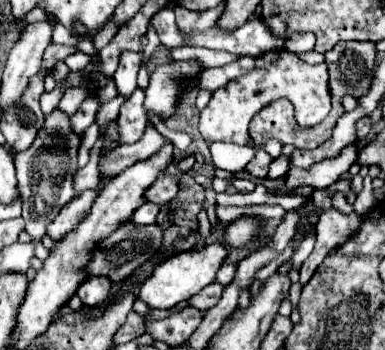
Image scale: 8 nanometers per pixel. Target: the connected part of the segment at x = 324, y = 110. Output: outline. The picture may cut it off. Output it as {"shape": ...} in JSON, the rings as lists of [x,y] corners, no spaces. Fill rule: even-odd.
{"shape":[[[288,50],[268,52],[256,58],[252,72],[232,80],[224,88],[216,90],[210,104],[200,112],[198,130],[202,138],[212,142],[230,142],[240,146],[250,146],[252,138],[248,134],[250,120],[268,104],[278,98],[286,98],[294,106],[294,118],[298,126],[316,126],[330,112],[330,88],[328,88],[328,66],[326,64],[306,64],[296,54]],[[298,68],[298,70],[296,70]]]}

